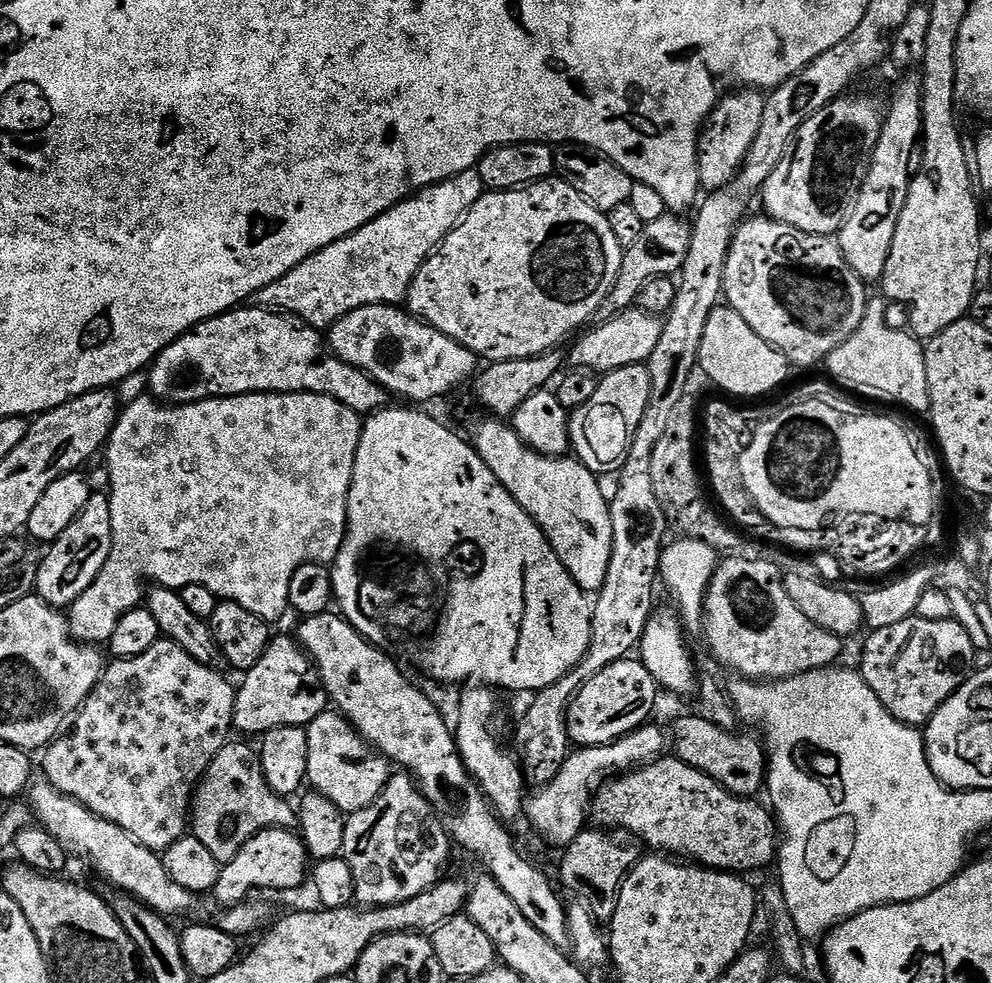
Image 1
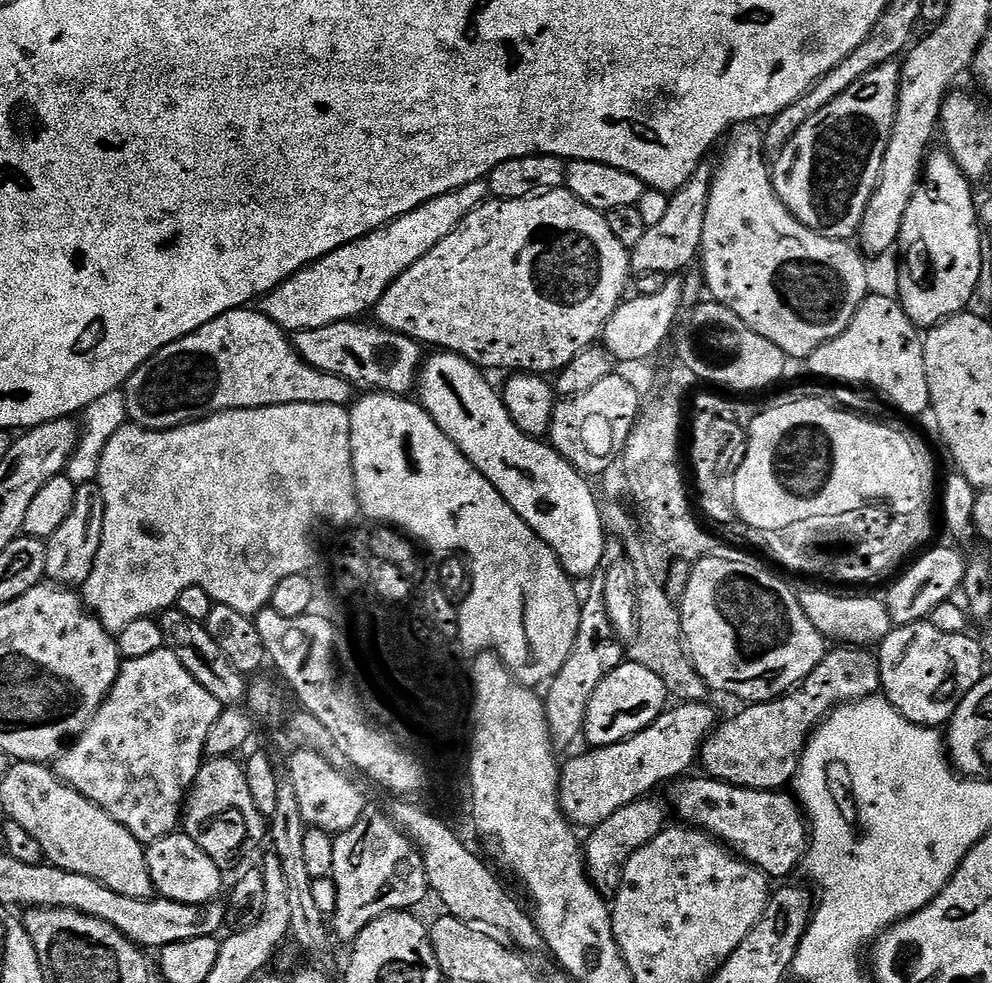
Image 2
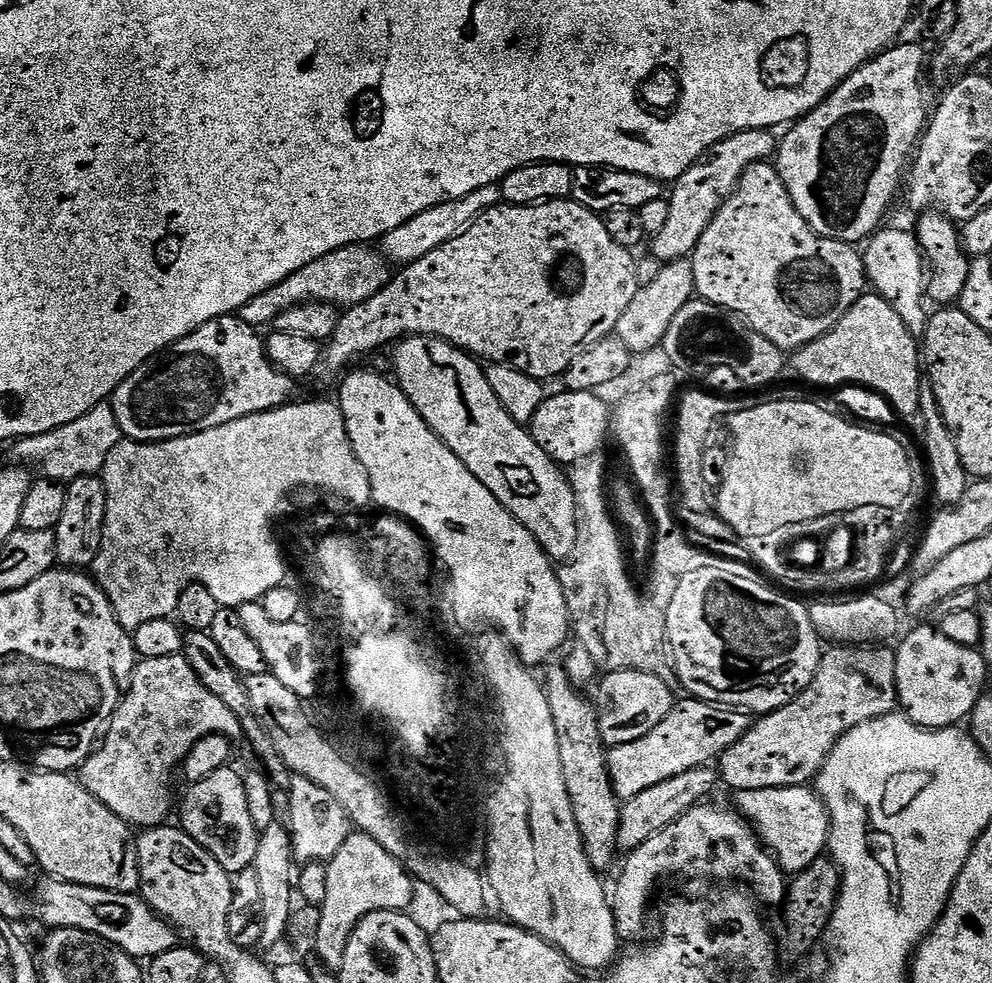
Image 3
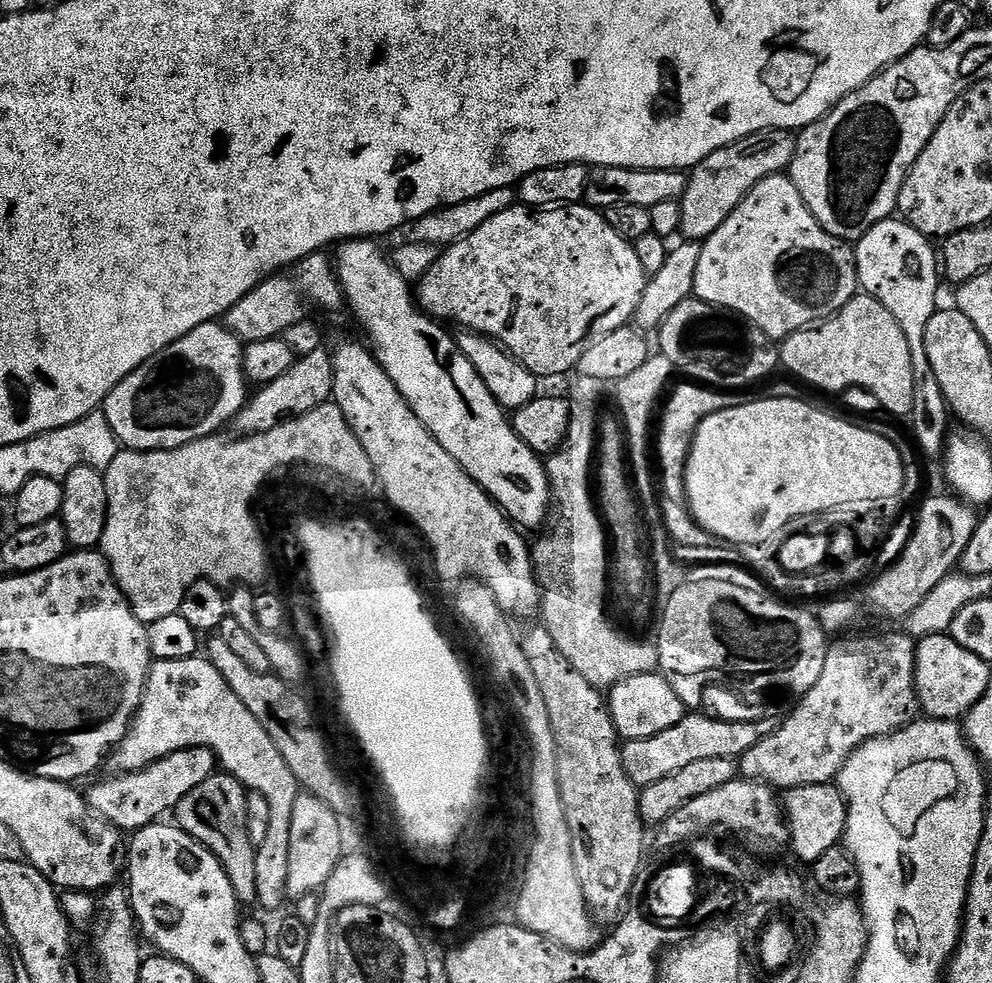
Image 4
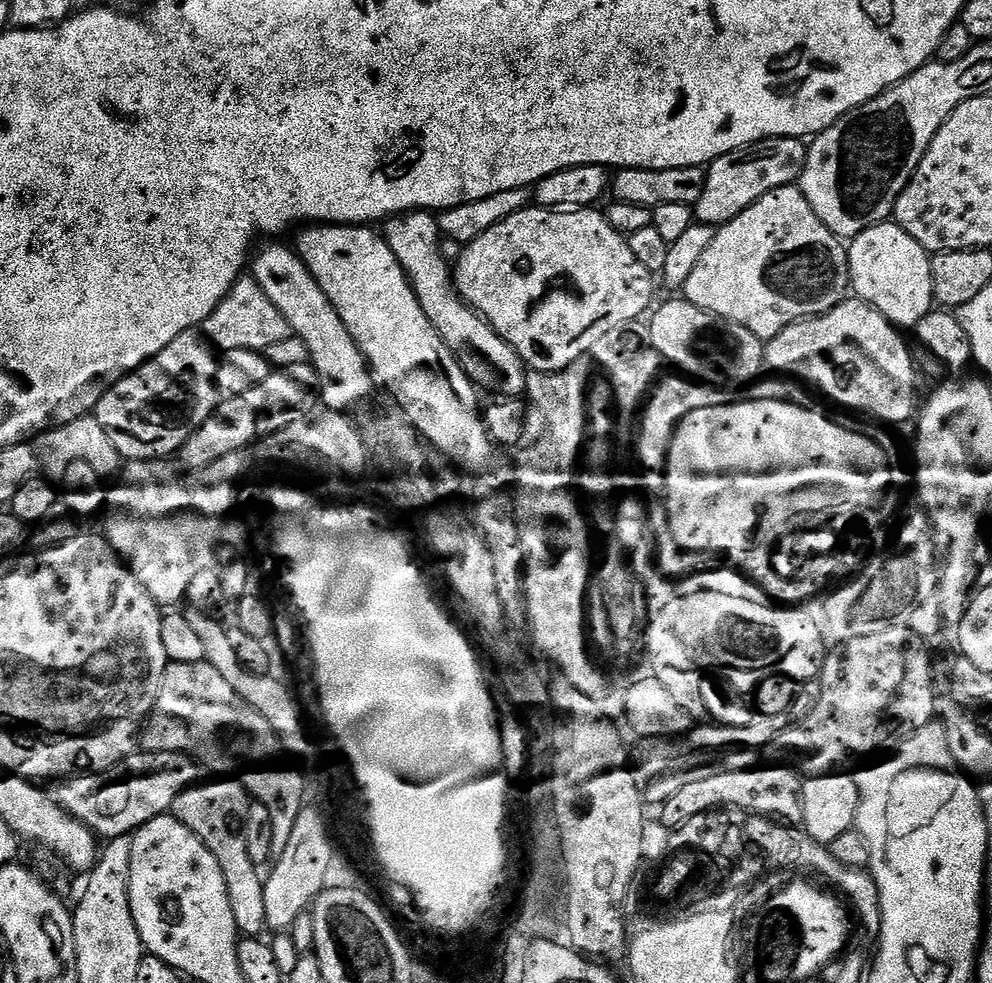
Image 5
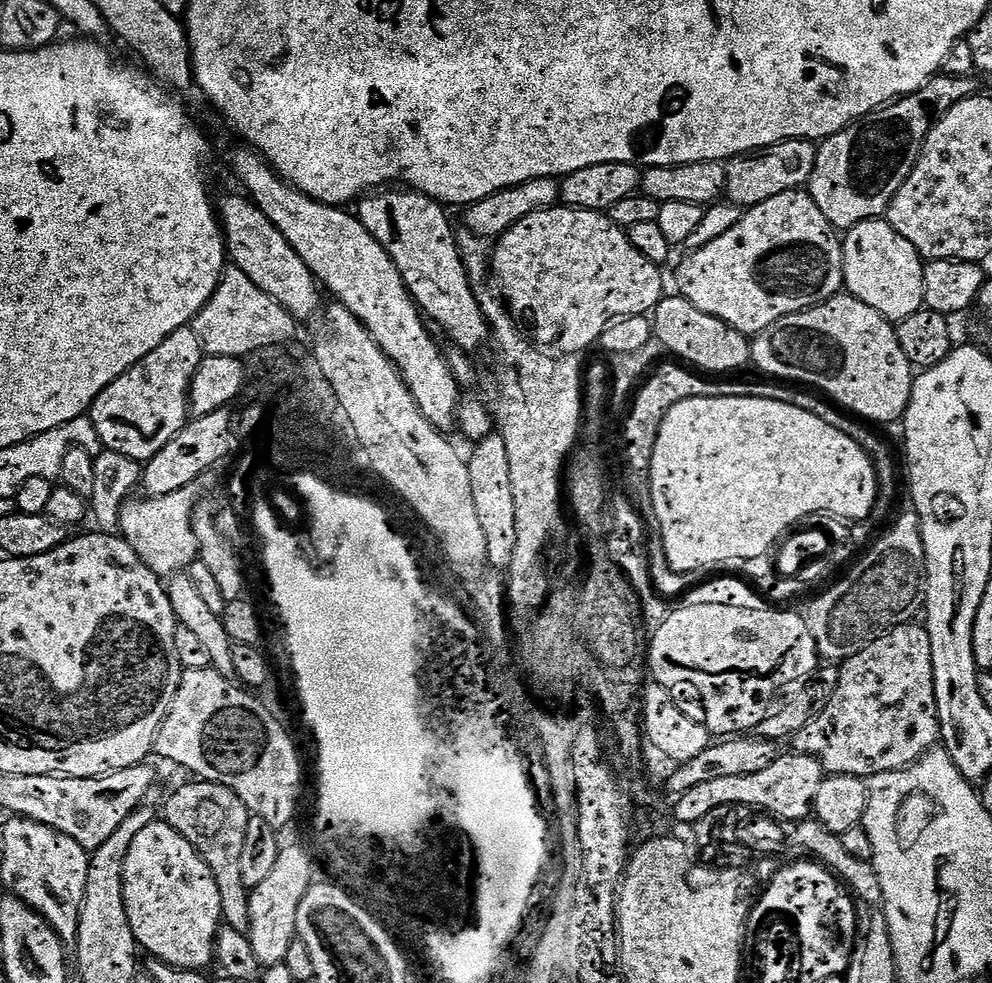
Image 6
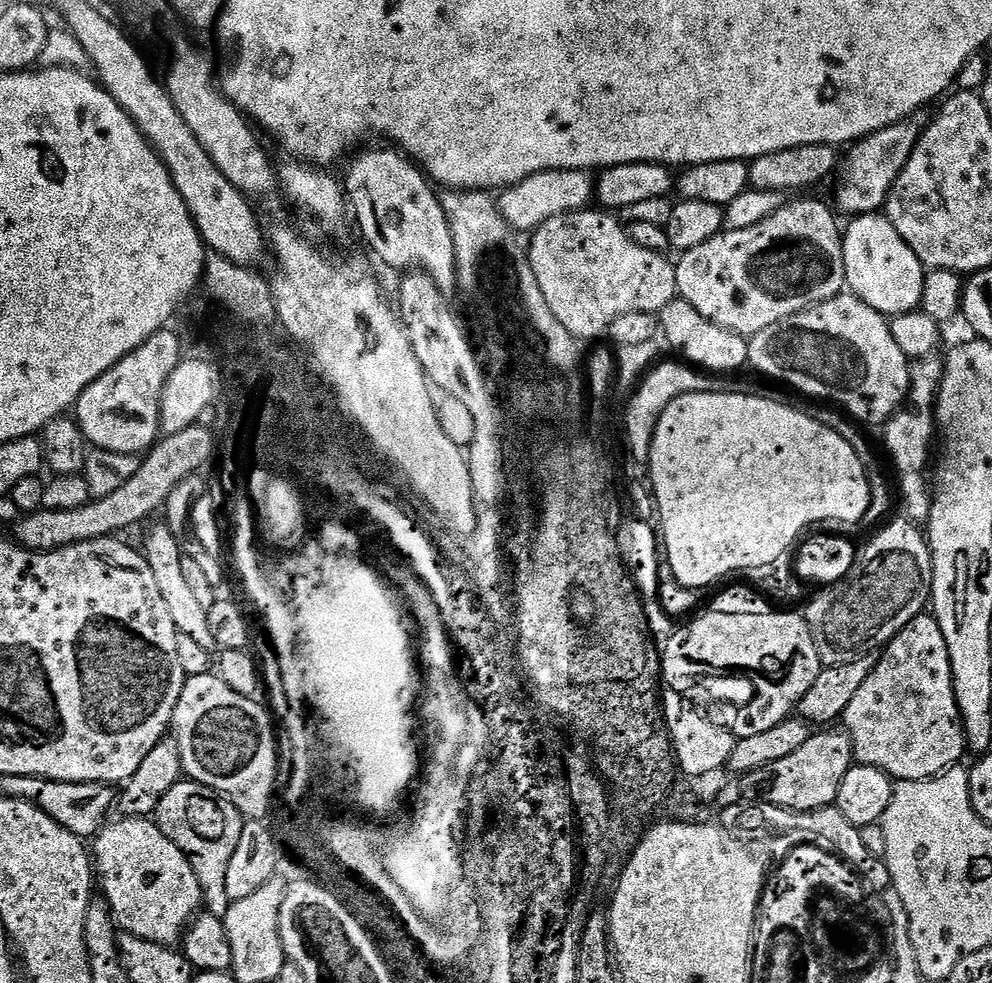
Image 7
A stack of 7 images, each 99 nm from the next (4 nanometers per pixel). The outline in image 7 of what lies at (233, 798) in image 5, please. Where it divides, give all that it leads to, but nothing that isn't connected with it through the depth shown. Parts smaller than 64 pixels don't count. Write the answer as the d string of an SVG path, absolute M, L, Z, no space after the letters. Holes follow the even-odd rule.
M181 779L158 802L154 813L154 822L188 855L190 866L198 878L198 886L202 890L203 907L210 914L223 917L228 913L229 898L226 894L226 870L230 870L230 858L234 858L234 849L238 846L238 838L242 838L246 820L240 811L225 796L204 784L194 780Z

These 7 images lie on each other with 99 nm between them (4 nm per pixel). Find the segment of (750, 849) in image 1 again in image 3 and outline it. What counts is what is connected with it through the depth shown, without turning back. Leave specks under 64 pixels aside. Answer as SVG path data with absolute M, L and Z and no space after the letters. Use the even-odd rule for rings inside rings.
M808 786L799 788L767 788L735 793L735 807L756 830L760 843L771 852L786 874L806 870L825 855L830 821L828 808L820 793Z

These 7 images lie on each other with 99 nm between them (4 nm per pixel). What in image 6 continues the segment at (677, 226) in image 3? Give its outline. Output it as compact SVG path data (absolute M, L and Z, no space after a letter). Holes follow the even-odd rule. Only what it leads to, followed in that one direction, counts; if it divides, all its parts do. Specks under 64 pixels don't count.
M783 140L774 146L743 152L727 161L726 196L741 210L747 210L774 198L774 194L803 189L814 174L817 145L811 140Z

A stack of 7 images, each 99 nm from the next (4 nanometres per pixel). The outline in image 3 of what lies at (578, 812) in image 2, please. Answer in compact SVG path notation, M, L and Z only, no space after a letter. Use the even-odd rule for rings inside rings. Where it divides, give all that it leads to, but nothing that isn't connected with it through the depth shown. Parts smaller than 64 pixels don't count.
M708 698L684 699L688 700L677 699L673 703L670 714L666 714L650 734L634 742L615 745L608 752L608 773L621 801L642 794L642 790L650 790L650 786L658 786L658 782L666 782L666 778L719 761L721 754L730 750L730 746L734 746L734 742L738 742L738 738L753 726L753 717L739 708Z

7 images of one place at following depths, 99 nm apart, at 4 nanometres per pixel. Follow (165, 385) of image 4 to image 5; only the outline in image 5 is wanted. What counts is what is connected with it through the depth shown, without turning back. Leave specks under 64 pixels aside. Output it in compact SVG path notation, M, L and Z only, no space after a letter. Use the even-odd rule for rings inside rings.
M195 331L183 332L174 338L142 367L123 376L96 404L95 418L125 461L159 460L179 453L186 438L216 409L218 356L207 339L199 336L199 340L196 335Z

